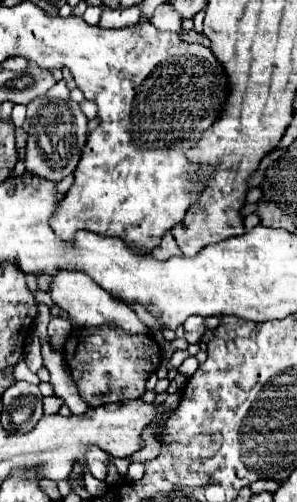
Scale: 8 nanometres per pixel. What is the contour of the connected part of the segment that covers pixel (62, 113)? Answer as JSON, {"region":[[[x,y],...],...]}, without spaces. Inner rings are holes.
{"region":[[[61,79],[47,95],[37,97],[27,105],[27,119],[23,127],[29,137],[25,149],[27,171],[41,177],[49,177],[53,181],[61,181],[65,175],[75,171],[81,159],[79,147],[83,151],[89,131],[87,131],[87,117],[81,113],[79,105],[69,99],[69,87],[65,79]]]}

